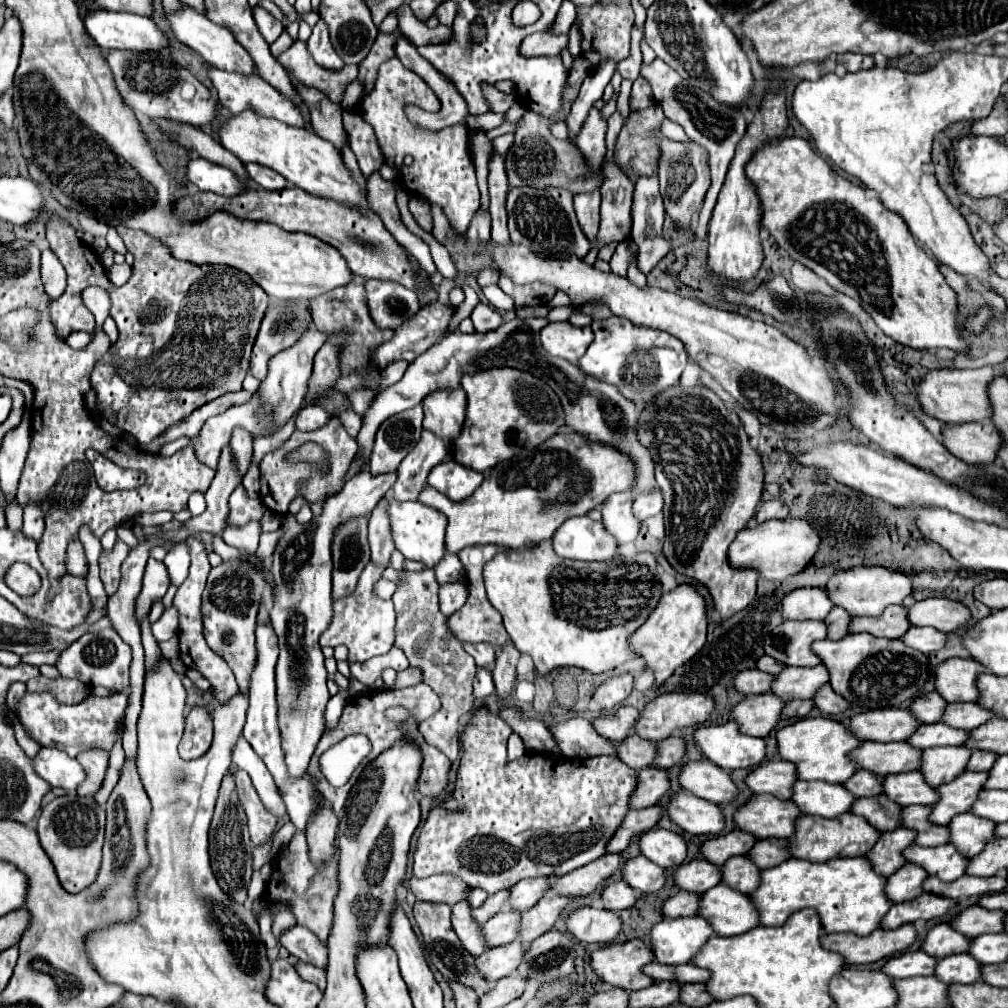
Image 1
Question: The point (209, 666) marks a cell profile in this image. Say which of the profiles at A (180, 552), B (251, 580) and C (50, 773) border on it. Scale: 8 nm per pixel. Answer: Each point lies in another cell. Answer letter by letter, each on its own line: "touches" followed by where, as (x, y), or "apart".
A: touches (189, 559)
B: touches (206, 638)
C: apart

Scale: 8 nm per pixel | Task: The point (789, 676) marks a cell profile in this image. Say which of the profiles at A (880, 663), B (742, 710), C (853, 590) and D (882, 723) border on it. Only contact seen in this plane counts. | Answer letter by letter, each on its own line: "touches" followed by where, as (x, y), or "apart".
A: touches (828, 671)
B: touches (778, 696)
C: apart
D: apart

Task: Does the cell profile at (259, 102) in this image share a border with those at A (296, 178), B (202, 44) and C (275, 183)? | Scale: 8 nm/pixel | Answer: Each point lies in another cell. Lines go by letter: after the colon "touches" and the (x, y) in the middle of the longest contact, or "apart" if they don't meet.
A: touches (270, 117)
B: touches (231, 70)
C: apart

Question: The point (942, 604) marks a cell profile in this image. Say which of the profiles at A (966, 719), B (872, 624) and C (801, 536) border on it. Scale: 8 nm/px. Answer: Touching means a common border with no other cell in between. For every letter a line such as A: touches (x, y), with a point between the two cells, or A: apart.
A: apart
B: touches (908, 617)
C: apart

